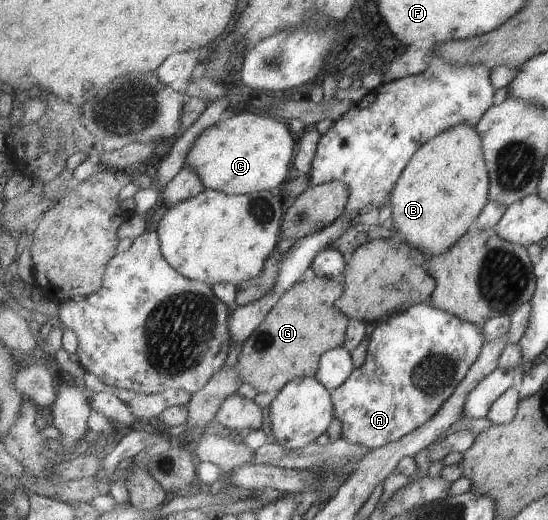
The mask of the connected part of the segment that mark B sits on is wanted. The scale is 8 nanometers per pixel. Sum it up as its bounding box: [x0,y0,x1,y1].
[390,123,490,258]

